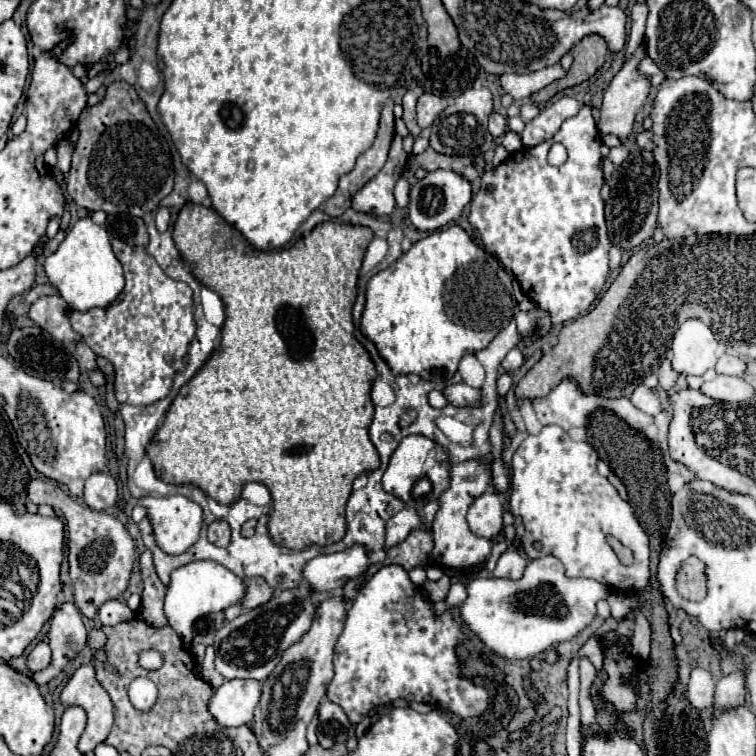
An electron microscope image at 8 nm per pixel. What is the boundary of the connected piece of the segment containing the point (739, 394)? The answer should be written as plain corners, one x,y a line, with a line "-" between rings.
717,376
713,382
705,382
701,392
725,404
739,404
755,398
755,388
735,376

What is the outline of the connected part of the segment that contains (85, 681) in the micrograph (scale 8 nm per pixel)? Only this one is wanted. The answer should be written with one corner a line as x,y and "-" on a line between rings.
79,666
61,692
65,706
81,706
87,712
87,728
79,740
79,750
85,754
105,742
113,726
113,702
107,690
97,682
95,668

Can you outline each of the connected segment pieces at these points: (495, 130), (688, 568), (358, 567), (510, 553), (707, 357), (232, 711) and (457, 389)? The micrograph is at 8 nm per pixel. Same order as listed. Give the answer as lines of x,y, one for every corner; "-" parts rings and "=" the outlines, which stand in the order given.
493,112
493,116
489,116
489,132
493,138
503,136
507,132
507,120
501,114
=
691,556
679,570
677,574
677,590
681,592
683,598
699,602
705,598
707,592
707,574
705,574
705,564
=
353,546
337,554
323,554
307,562
303,580
309,582
311,592
329,592
341,588
347,580
361,576
367,570
367,550
=
507,550
501,554
499,562
497,562
497,568
493,572
495,578
509,578
509,580
519,580
525,572
525,566
527,566
527,560
515,552
515,550
=
685,320
671,344
671,366
681,376
703,376
717,364
717,340
701,320
=
227,680
209,702
209,712
221,726
243,726
253,720
253,710
261,696
261,682
259,680
=
451,384
443,390
445,398
453,406
477,406
479,404
479,390
467,384

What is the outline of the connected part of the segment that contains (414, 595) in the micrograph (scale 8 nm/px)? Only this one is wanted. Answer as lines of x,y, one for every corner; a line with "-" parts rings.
383,566
361,588
347,612
345,628
335,644
335,676
327,688
327,698
345,710
351,724
359,724
373,708
395,702
397,698
433,704
437,710
449,710
459,718
479,718
489,708
489,692
461,676
455,648
465,640
467,636
453,614
449,610
435,614
433,602
429,602
423,590
411,582
405,568

